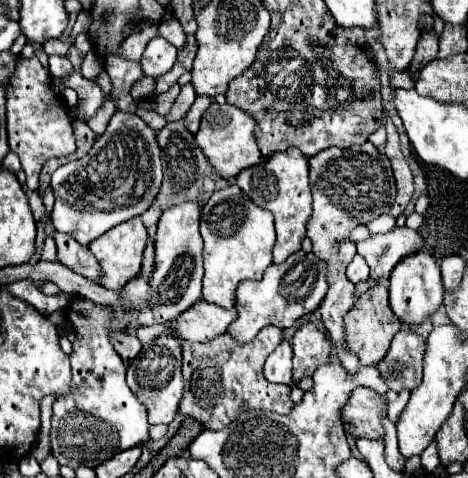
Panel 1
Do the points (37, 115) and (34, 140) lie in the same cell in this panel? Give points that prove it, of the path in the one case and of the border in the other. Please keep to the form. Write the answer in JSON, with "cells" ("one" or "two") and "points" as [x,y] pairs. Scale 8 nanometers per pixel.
{"cells":"one","points":[[36,140]]}

